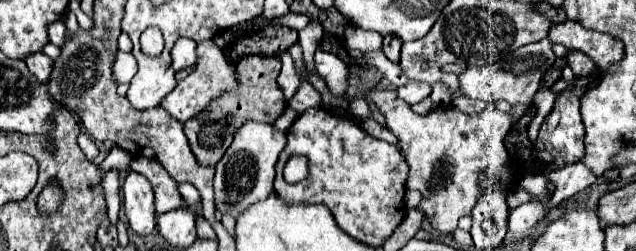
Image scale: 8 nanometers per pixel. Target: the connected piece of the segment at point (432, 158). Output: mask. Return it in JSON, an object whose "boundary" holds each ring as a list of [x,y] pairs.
{"boundary":[[[373,89],[360,92],[360,96],[368,96],[384,112],[386,128],[398,136],[398,148],[410,166],[406,186],[410,190],[422,192],[424,198],[418,208],[424,210],[426,220],[432,222],[432,226],[440,232],[454,232],[458,220],[472,212],[472,206],[476,206],[480,194],[484,194],[480,186],[484,174],[490,172],[502,178],[508,190],[514,170],[509,166],[504,138],[512,126],[512,116],[518,116],[516,108],[514,114],[506,114],[490,106],[482,114],[466,116],[452,106],[442,106],[422,116],[416,114],[408,102],[400,100],[393,89]]]}

